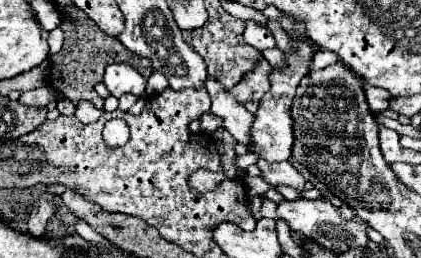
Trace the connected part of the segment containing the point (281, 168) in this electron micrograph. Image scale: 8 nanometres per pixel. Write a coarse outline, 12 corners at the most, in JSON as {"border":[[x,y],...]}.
{"border":[[257,161],[269,185],[289,185],[303,197],[305,179],[289,163]]}

